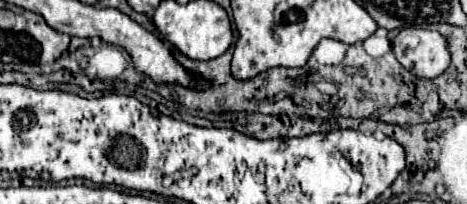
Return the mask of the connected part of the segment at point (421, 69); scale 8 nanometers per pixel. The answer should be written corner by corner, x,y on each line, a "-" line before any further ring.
403,28
393,40
393,52
417,78
437,78
451,62
447,38
423,28

